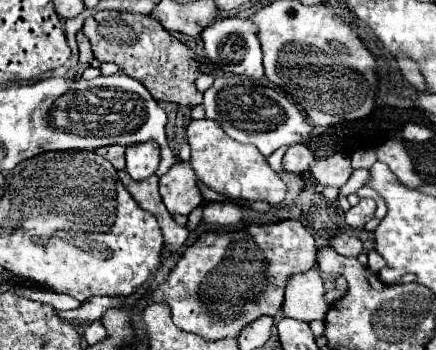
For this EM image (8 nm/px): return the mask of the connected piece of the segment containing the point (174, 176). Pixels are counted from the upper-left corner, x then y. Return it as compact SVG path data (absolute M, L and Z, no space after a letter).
M177 162L159 179L159 192L169 213L188 216L203 202L189 162Z

